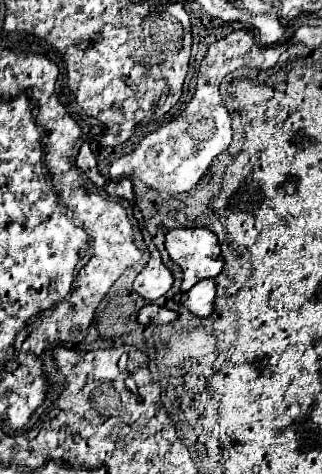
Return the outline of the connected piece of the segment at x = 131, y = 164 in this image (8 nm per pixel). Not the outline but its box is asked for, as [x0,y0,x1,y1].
[109,30,281,194]

